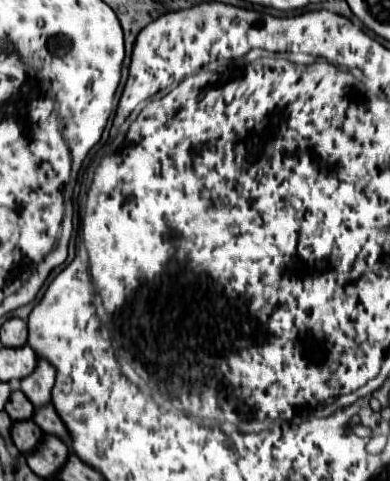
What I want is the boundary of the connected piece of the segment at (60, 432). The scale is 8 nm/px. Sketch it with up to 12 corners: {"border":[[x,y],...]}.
{"border":[[51,404],[35,410],[33,422],[69,442],[69,432]]}

